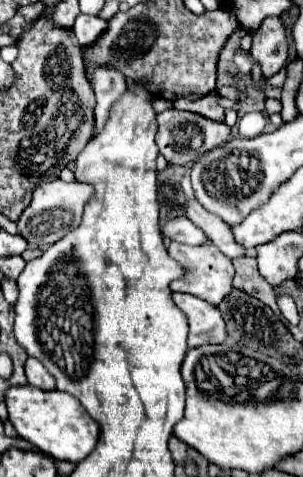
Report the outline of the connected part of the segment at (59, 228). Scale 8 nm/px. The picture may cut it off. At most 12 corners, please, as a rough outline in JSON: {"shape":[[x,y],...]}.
{"shape":[[86,183],[38,185],[16,221],[32,249],[80,223]]}

